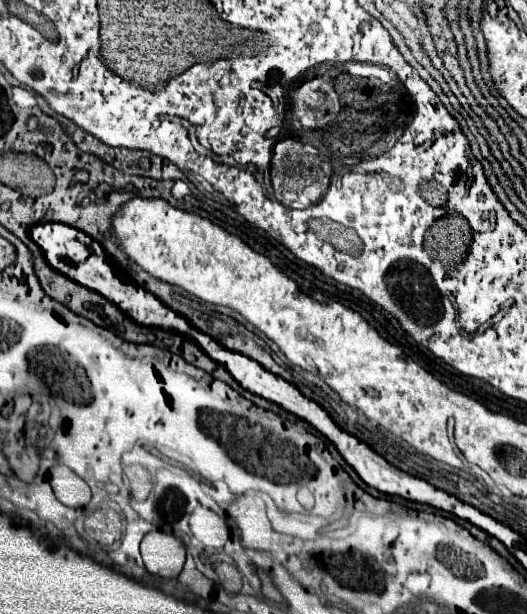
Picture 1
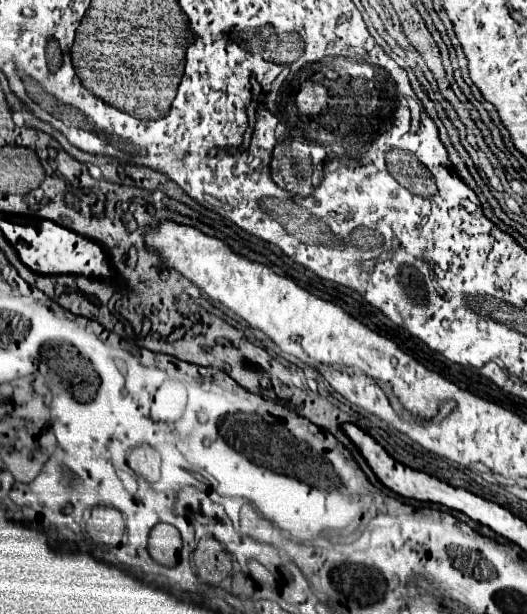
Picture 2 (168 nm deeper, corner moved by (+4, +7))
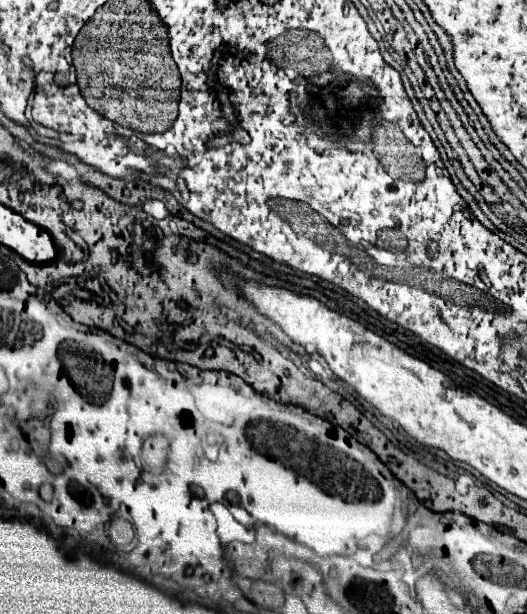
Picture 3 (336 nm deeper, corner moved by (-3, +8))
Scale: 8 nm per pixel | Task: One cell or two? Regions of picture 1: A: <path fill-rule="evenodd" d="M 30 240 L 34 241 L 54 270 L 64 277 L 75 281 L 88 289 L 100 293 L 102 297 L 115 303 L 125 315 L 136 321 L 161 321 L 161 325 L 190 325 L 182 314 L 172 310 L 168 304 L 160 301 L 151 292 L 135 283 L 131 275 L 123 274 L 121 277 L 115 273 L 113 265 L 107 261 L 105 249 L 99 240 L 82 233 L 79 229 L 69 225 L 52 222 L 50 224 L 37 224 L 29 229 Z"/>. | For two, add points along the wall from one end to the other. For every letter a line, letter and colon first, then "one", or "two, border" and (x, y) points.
A: one

